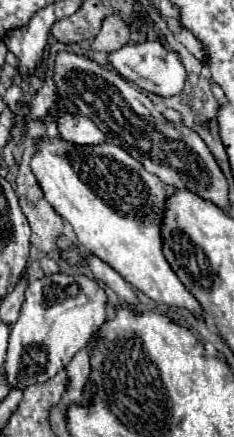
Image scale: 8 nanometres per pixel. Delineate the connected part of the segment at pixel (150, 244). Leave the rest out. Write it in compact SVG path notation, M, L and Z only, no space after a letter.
M42 138L36 144L30 166L46 202L72 226L86 252L110 264L126 282L154 302L182 306L200 314L200 304L184 288L162 254L160 224L164 200L174 192L174 186L162 184L138 160L110 142L78 146L64 138Z

